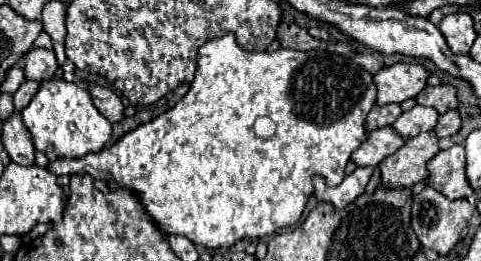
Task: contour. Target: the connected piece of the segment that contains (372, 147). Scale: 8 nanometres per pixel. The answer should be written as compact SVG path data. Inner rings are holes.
M381 127L367 135L367 141L351 155L359 167L377 167L385 157L405 145L405 139L393 127Z

